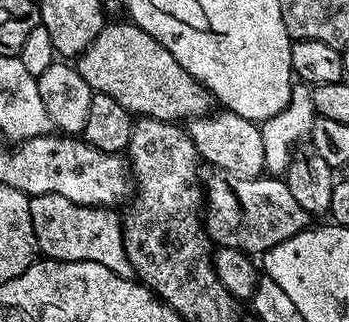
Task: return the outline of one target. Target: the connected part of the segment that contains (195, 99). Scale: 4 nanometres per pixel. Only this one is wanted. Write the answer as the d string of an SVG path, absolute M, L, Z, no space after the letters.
M132 21L124 22L106 22L99 37L77 56L76 69L89 88L98 95L119 101L119 105L134 117L188 121L210 114L212 107L209 106L214 106L215 100L206 87L191 77L191 73L187 73L187 69L183 69L151 33Z

